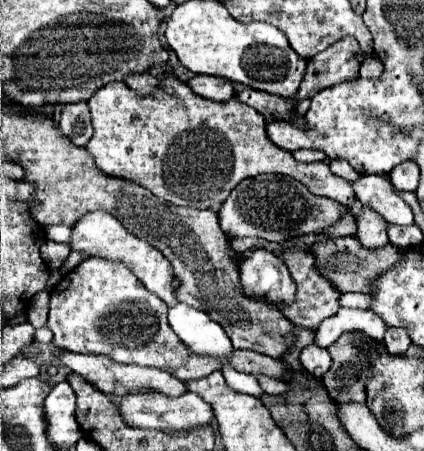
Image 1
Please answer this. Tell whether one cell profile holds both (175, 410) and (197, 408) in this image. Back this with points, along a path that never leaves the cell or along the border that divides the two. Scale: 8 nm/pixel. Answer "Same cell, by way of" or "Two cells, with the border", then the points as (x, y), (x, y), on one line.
Same cell, by way of (186, 404)

